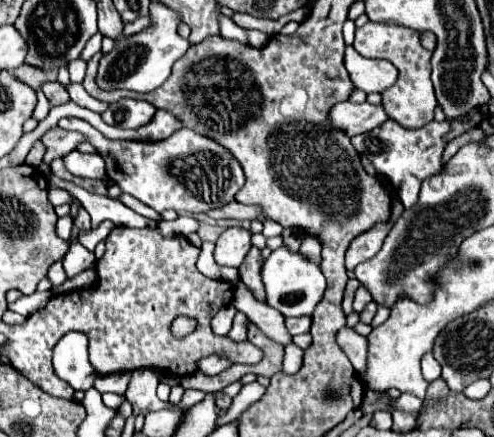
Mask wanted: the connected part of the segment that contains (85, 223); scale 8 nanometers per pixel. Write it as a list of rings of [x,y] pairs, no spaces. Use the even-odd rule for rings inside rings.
[[[79,209],[77,217],[73,219],[73,233],[71,233],[69,243],[77,243],[77,241],[79,241],[79,233],[81,233],[81,231],[89,231],[89,229],[91,229],[89,213],[87,213],[85,209]]]

